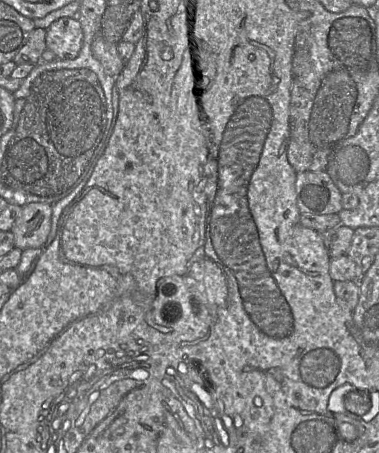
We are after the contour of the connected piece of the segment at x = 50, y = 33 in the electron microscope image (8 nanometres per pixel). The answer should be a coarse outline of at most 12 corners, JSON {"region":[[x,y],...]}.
{"region":[[62,17],[46,29],[46,51],[75,59],[83,30],[76,17]]}

